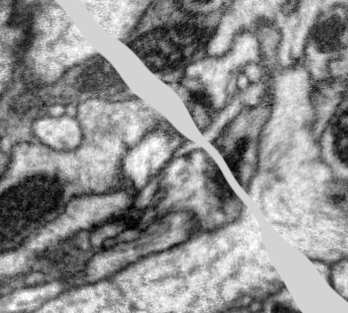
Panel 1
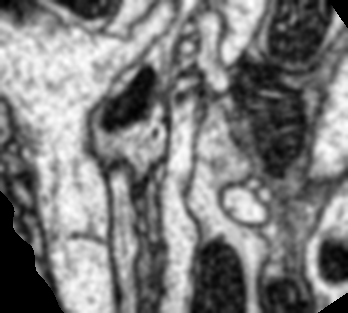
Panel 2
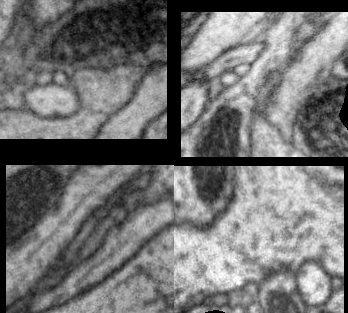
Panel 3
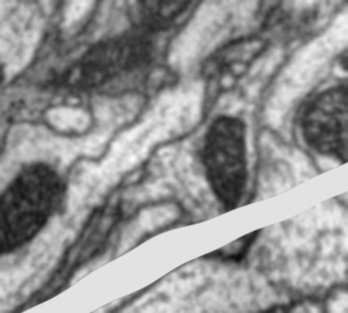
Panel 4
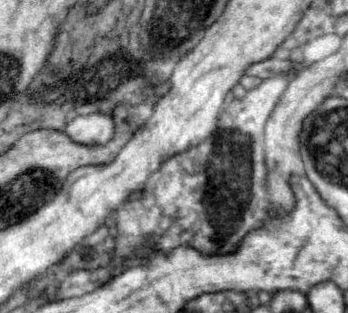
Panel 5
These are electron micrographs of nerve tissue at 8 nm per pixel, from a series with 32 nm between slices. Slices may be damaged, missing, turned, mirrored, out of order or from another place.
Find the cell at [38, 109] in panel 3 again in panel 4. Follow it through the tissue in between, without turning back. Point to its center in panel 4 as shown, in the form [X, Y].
[68, 119]

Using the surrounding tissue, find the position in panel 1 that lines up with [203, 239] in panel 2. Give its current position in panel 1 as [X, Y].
[66, 195]

